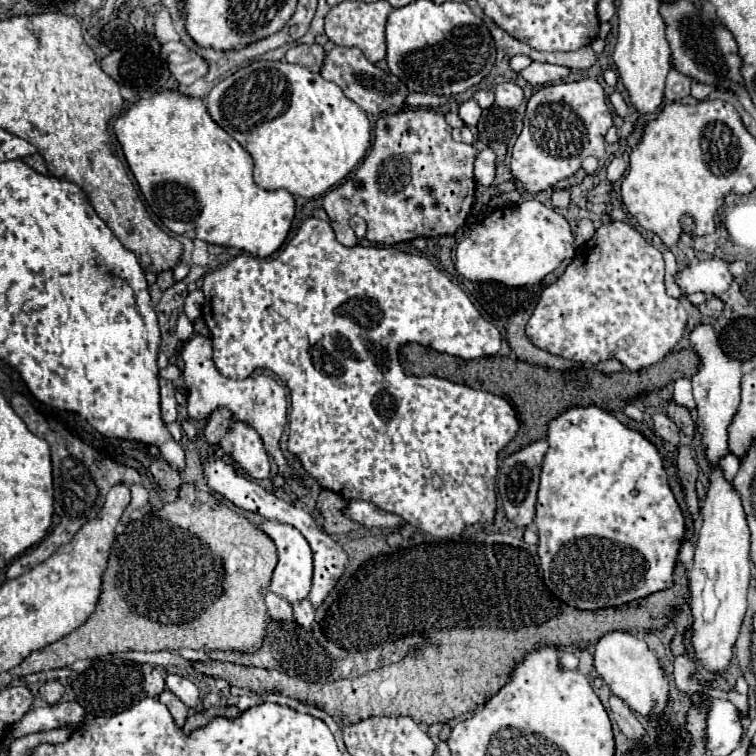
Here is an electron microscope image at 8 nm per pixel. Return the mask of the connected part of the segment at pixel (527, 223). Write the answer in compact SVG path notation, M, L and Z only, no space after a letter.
M530 199L514 207L494 209L482 223L478 223L456 247L456 271L470 281L498 281L508 287L538 285L548 273L552 273L564 259L574 257L574 235L568 221L552 207Z

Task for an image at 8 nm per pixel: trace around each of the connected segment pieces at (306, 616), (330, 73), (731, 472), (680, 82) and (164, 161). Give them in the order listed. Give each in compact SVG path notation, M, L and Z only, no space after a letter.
M302 599L300 603L294 605L294 619L298 625L302 625L306 629L314 623L314 607L308 599Z
M334 47L332 51L328 51L320 75L328 81L334 81L348 99L352 99L370 115L400 113L406 107L406 97L410 95L410 91L406 89L406 85L402 85L398 77L370 63L358 47Z
M734 455L720 457L720 459L716 461L716 465L718 465L718 469L722 471L722 475L726 477L726 481L732 481L734 475L736 475L736 471L738 471L738 467L740 467L740 463L738 463L738 459L736 459Z
M670 69L668 77L666 77L666 87L664 87L664 97L668 101L680 101L682 97L690 95L690 85L692 85L692 77L680 73L678 69Z
M176 89L158 93L150 99L140 99L116 119L114 133L150 209L176 235L236 247L260 259L278 251L288 237L296 213L294 197L286 189L264 191L252 181L254 161L250 153L210 119L202 99L186 97Z

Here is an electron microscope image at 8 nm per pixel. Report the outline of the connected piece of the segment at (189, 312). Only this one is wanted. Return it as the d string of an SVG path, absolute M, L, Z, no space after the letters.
M200 289L190 291L184 303L184 313L192 323L202 315L202 305L204 305L204 293Z

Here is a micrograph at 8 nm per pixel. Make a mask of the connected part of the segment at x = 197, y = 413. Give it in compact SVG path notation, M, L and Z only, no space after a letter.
M194 335L182 349L182 359L184 359L184 381L186 381L186 391L188 391L188 415L196 421L204 421L210 417L210 413L216 407L228 407L232 415L240 421L250 423L262 437L266 451L274 457L276 465L286 477L294 477L290 471L282 451L280 451L280 437L284 433L286 425L286 413L288 413L288 403L286 403L286 393L284 387L278 385L272 377L258 375L258 377L248 377L242 381L234 381L224 377L212 361L212 341L202 335Z

